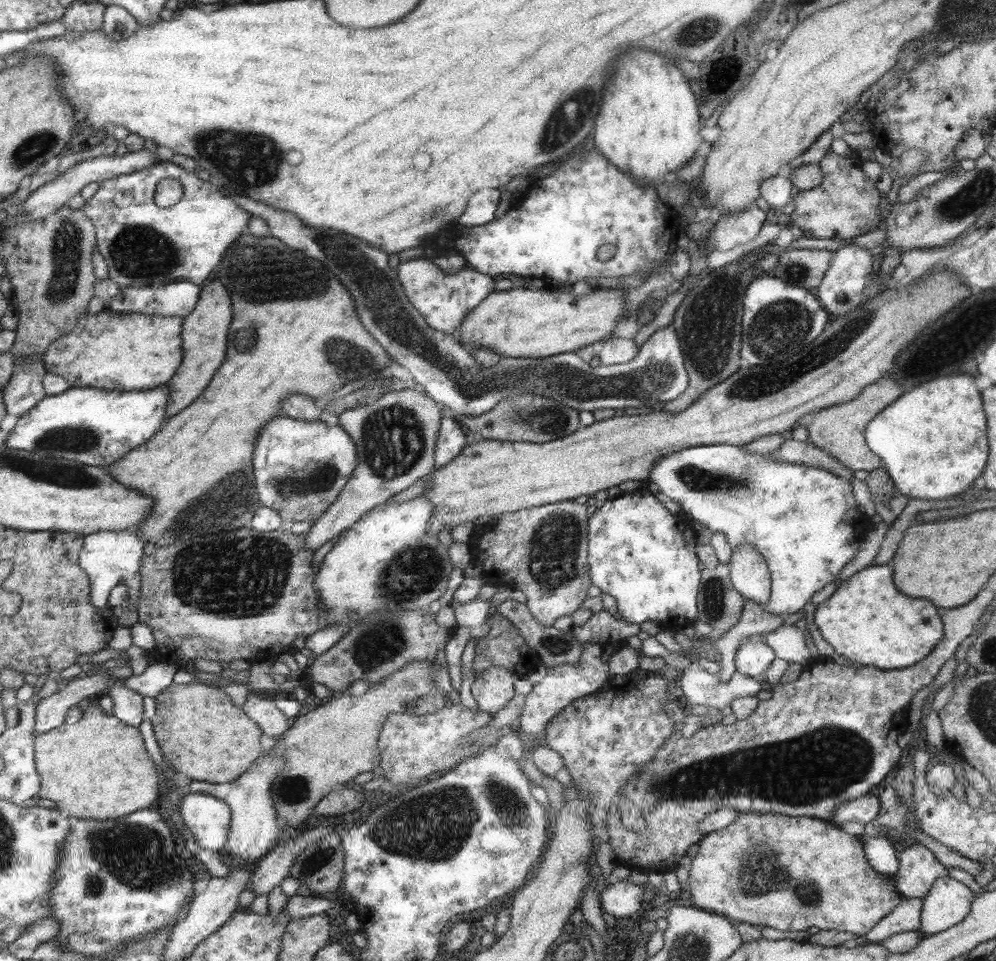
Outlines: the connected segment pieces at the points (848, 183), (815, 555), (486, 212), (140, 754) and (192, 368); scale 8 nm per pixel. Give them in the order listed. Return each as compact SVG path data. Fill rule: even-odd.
M827 151L818 162L819 170L823 180L815 188L803 190L794 194L791 202L795 205L793 212L788 215L790 223L796 226L807 238L829 238L829 240L847 240L847 238L857 237L875 229L883 227L880 223L883 199L880 198L878 190L875 188L875 180L870 180L861 171L861 162L855 158L845 159L835 153Z
M697 445L663 455L657 459L657 463L651 465L647 480L655 483L661 494L665 494L667 498L671 498L675 504L678 504L681 508L681 513L693 519L696 525L706 527L712 533L722 532L731 550L733 550L733 547L739 547L739 545L743 544L753 545L753 549L761 553L761 556L765 559L765 564L767 564L768 571L771 573L770 609L777 615L790 619L797 615L797 610L801 610L807 600L811 600L813 593L821 591L821 588L833 582L833 578L837 576L841 568L845 564L852 562L857 551L860 550L859 532L861 532L861 540L863 540L863 534L867 530L867 518L863 514L859 516L859 512L855 508L855 500L851 496L850 482L847 482L845 478L839 478L836 473L819 467L777 462L771 454L751 454L751 452L745 452L742 447L737 445Z
M484 189L471 197L463 211L462 216L456 221L463 227L477 227L483 224L488 224L494 220L495 210L497 209L500 199L499 189Z
M92 704L74 725L61 725L36 738L37 770L42 778L41 798L55 802L59 810L69 811L76 820L117 820L130 816L135 810L147 808L159 792L159 778L155 764L145 754L137 727L125 723L97 704Z
M219 282L201 286L195 308L184 317L181 328L183 358L175 374L165 384L169 386L169 402L165 407L165 421L187 408L211 382L217 368L227 355L228 329L232 324L232 298Z

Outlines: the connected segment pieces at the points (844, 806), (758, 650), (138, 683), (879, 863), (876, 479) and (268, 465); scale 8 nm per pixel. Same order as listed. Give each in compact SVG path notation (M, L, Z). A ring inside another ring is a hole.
M875 794L863 795L837 804L833 811L829 821L837 827L848 822L859 822L865 825L872 822L879 814L879 799Z
M757 637L740 642L734 656L735 670L744 676L761 681L761 674L771 666L773 651Z
M155 662L153 665L148 665L139 676L131 675L127 677L124 686L133 690L139 696L155 698L173 683L172 678L176 672L175 665Z
M859 836L861 844L864 845L864 854L869 864L876 872L893 876L898 867L897 856L892 843L883 837Z
M883 466L870 470L864 481L875 504L875 512L879 514L882 522L890 526L891 522L901 514L909 498L897 491Z
M277 415L259 429L256 446L252 470L260 506L274 510L283 525L315 520L315 512L319 517L335 502L360 462L352 437L339 425L329 426L319 419L301 421Z

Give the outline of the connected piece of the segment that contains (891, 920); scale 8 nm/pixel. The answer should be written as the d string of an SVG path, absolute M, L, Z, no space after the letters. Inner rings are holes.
M902 897L901 902L885 915L871 931L864 934L868 943L882 944L891 935L900 932L917 931L920 928L922 898Z

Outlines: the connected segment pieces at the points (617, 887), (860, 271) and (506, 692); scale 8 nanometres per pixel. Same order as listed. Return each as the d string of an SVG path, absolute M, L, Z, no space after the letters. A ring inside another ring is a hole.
M623 879L607 885L601 892L600 906L607 917L633 918L641 912L642 890L638 885Z
M855 244L844 245L842 248L834 250L832 263L829 264L828 271L821 279L821 284L816 288L820 304L828 309L829 314L834 316L844 315L848 310L855 308L863 302L865 282L871 273L872 256L867 248L855 246Z
M491 667L483 674L474 676L474 682L470 694L477 704L477 709L490 715L496 714L503 709L503 704L509 704L513 700L513 676L503 667Z

